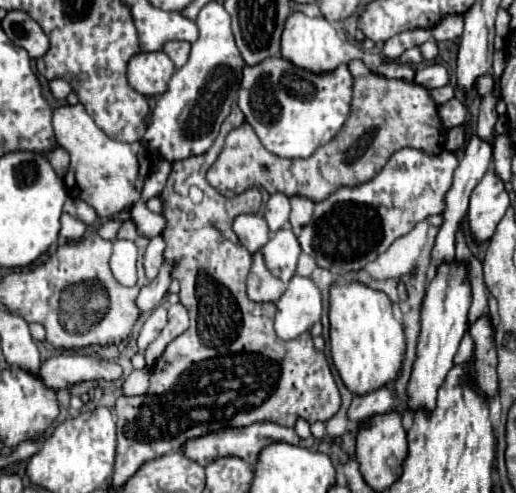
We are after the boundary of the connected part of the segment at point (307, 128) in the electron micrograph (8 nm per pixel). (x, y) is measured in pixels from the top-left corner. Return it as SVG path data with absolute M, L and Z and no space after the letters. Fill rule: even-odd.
M272 56L256 66L244 66L238 106L272 154L282 158L306 158L316 148L328 144L344 126L350 112L352 84L354 78L348 64L340 64L324 74L314 74L294 66L282 56Z

